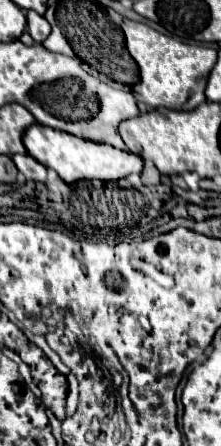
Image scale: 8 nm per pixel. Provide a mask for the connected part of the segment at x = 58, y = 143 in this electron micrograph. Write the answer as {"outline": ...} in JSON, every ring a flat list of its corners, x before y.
{"outline":[[41,124,29,126,29,130,23,136,23,144,27,152,45,164,47,168,55,170,61,180,67,184,73,184,83,178,97,178,97,180,121,180,129,174,141,174,143,170,143,160,137,158,137,154,129,154,125,150,117,150,109,144,99,144,91,140,83,140,77,136,71,136,67,132,59,132,55,128,47,128]]}

